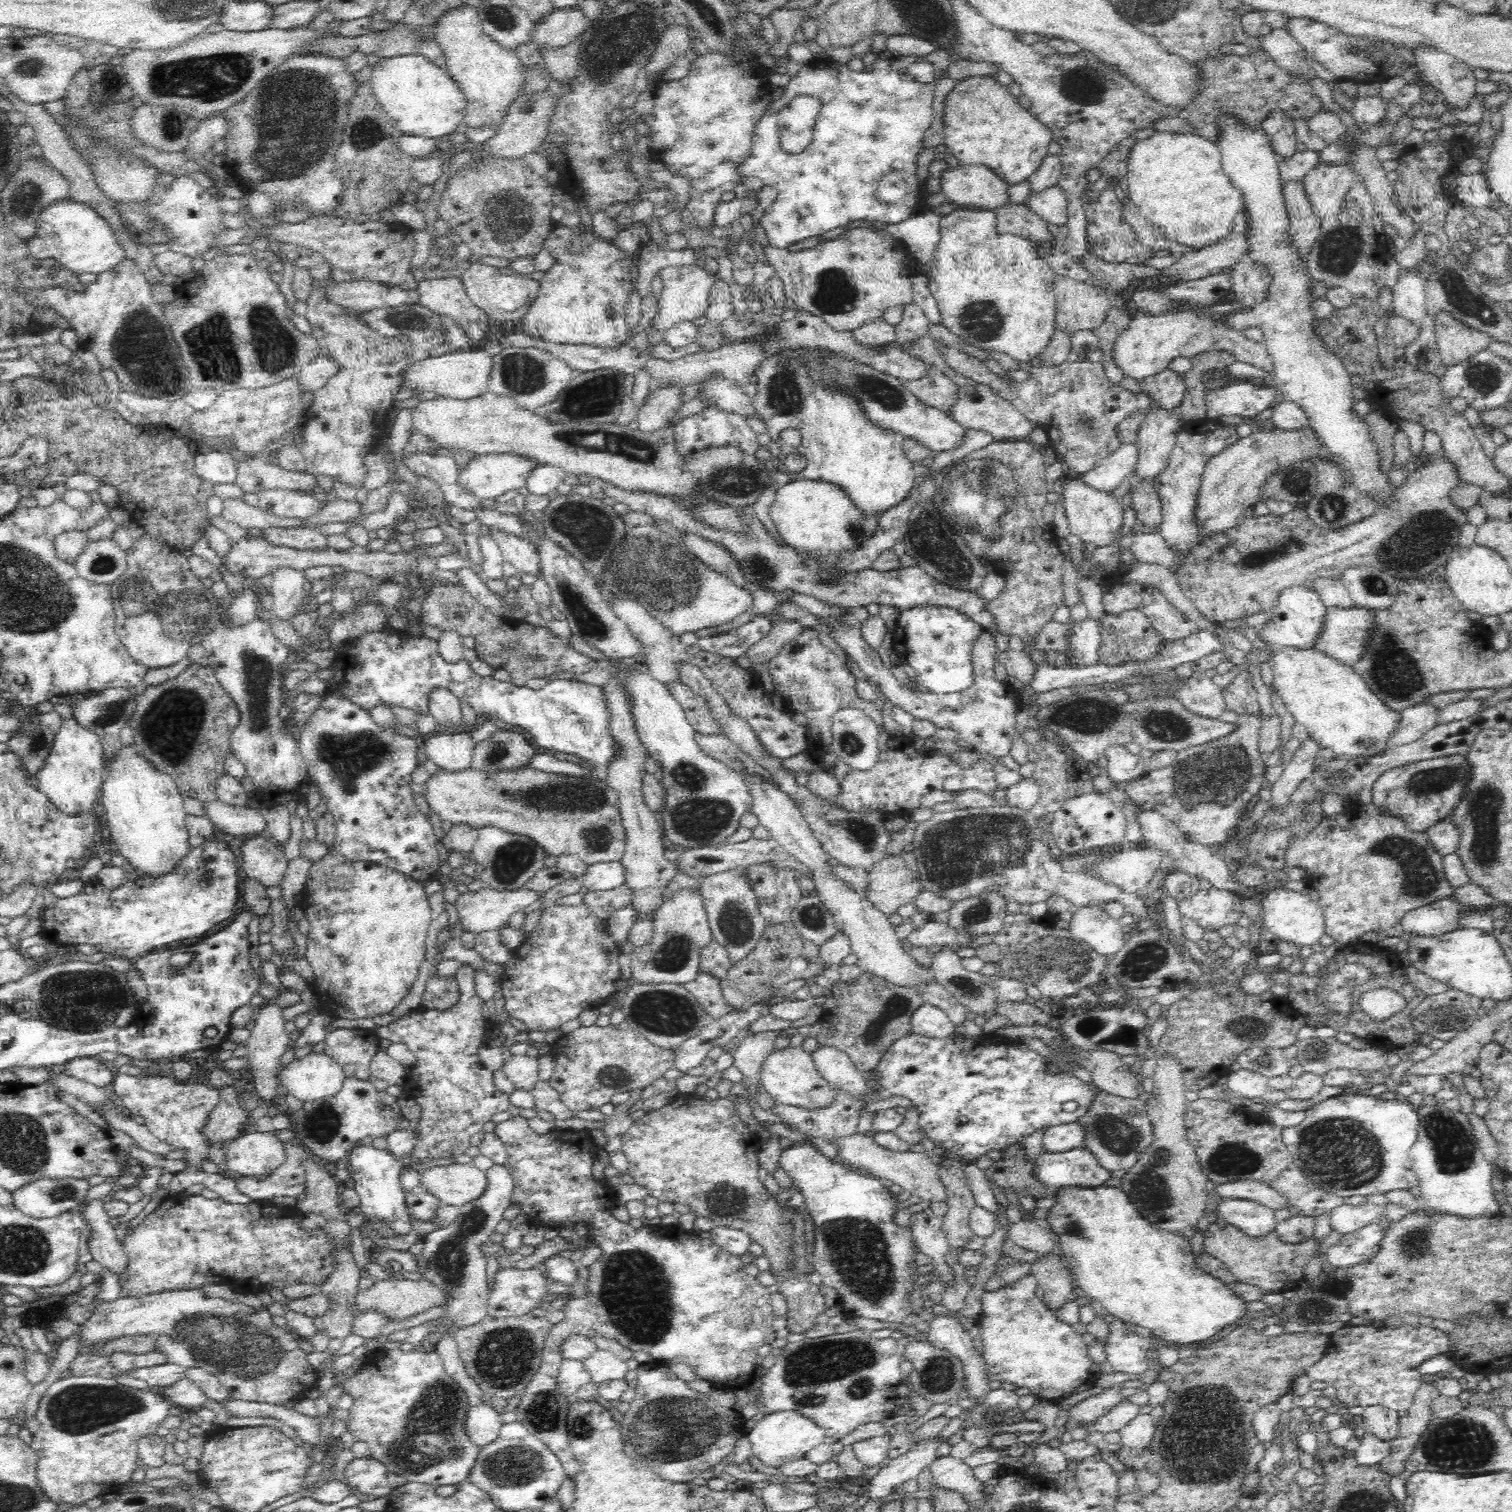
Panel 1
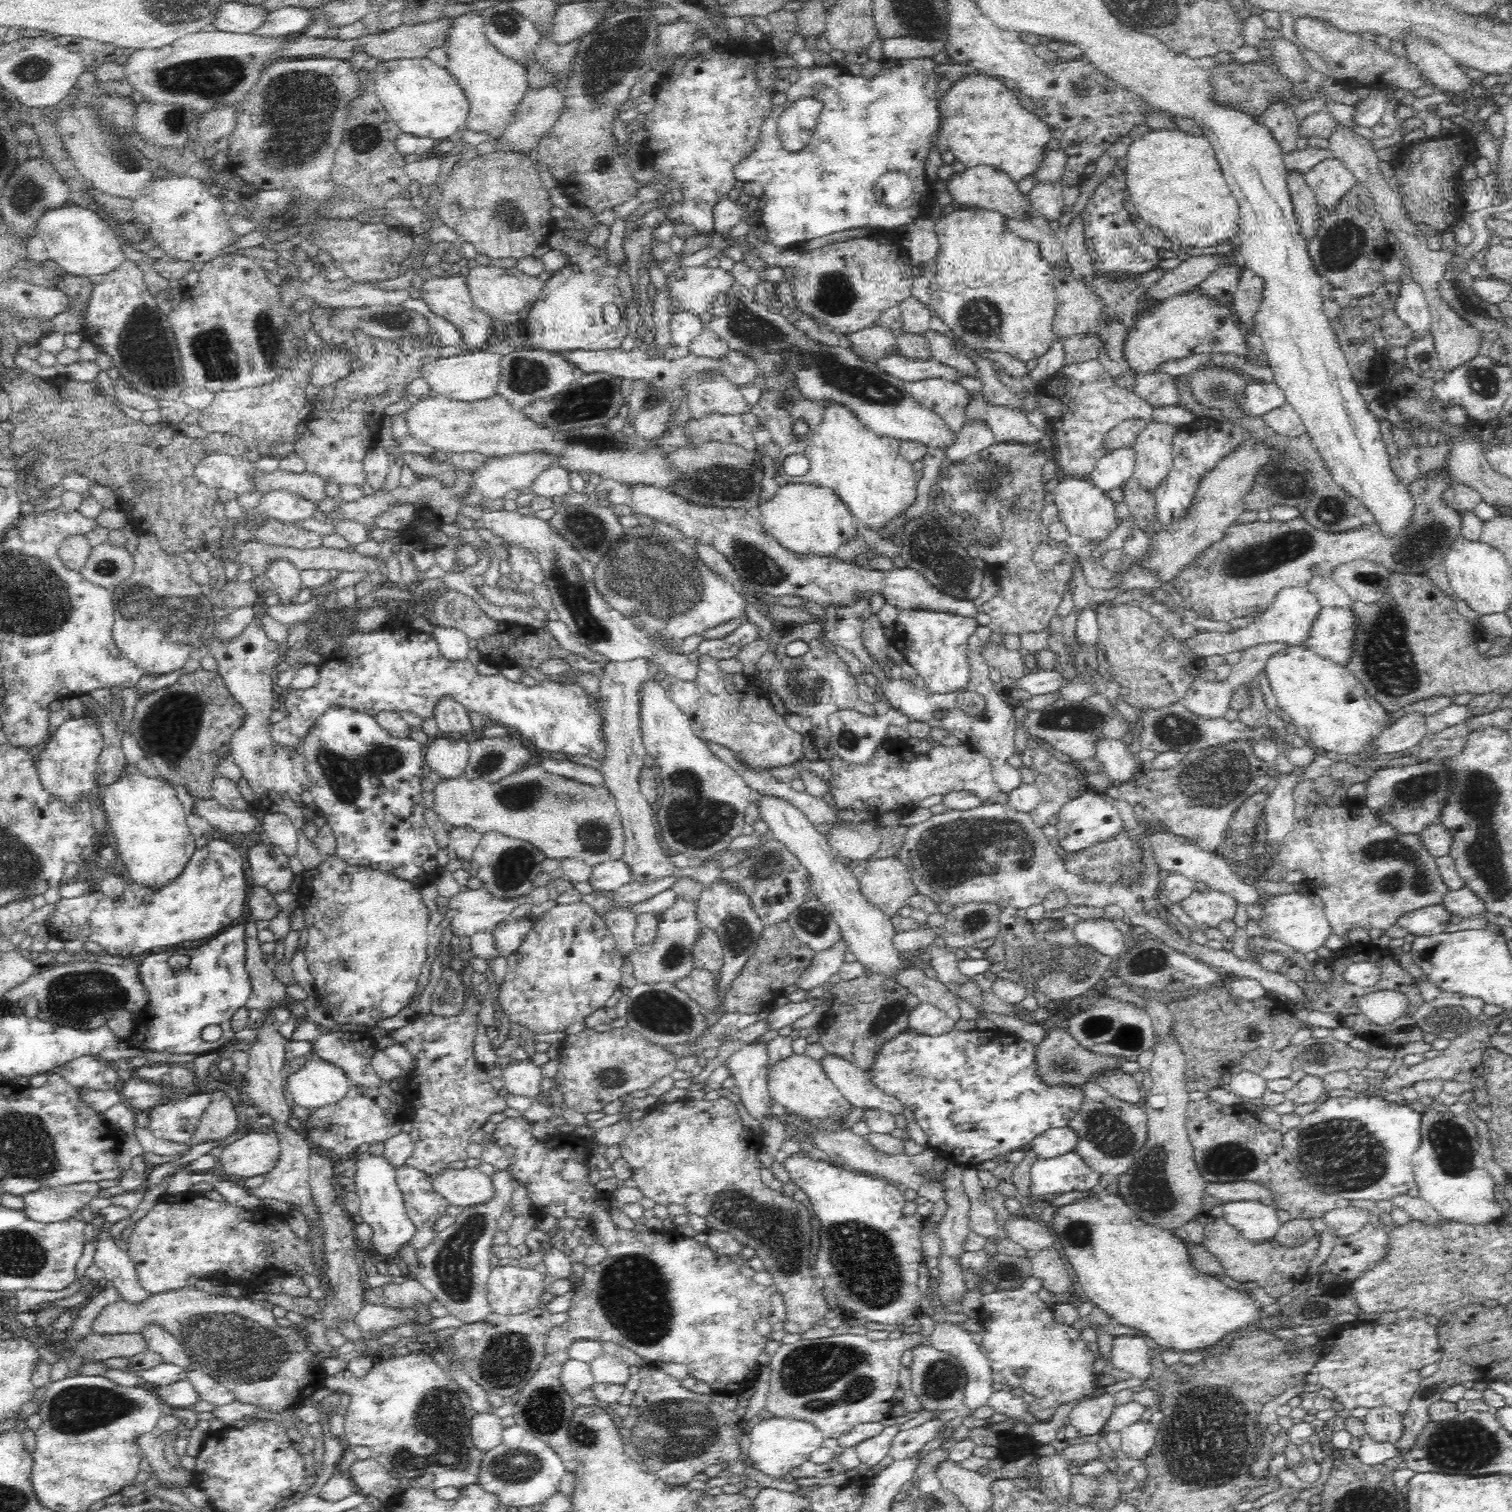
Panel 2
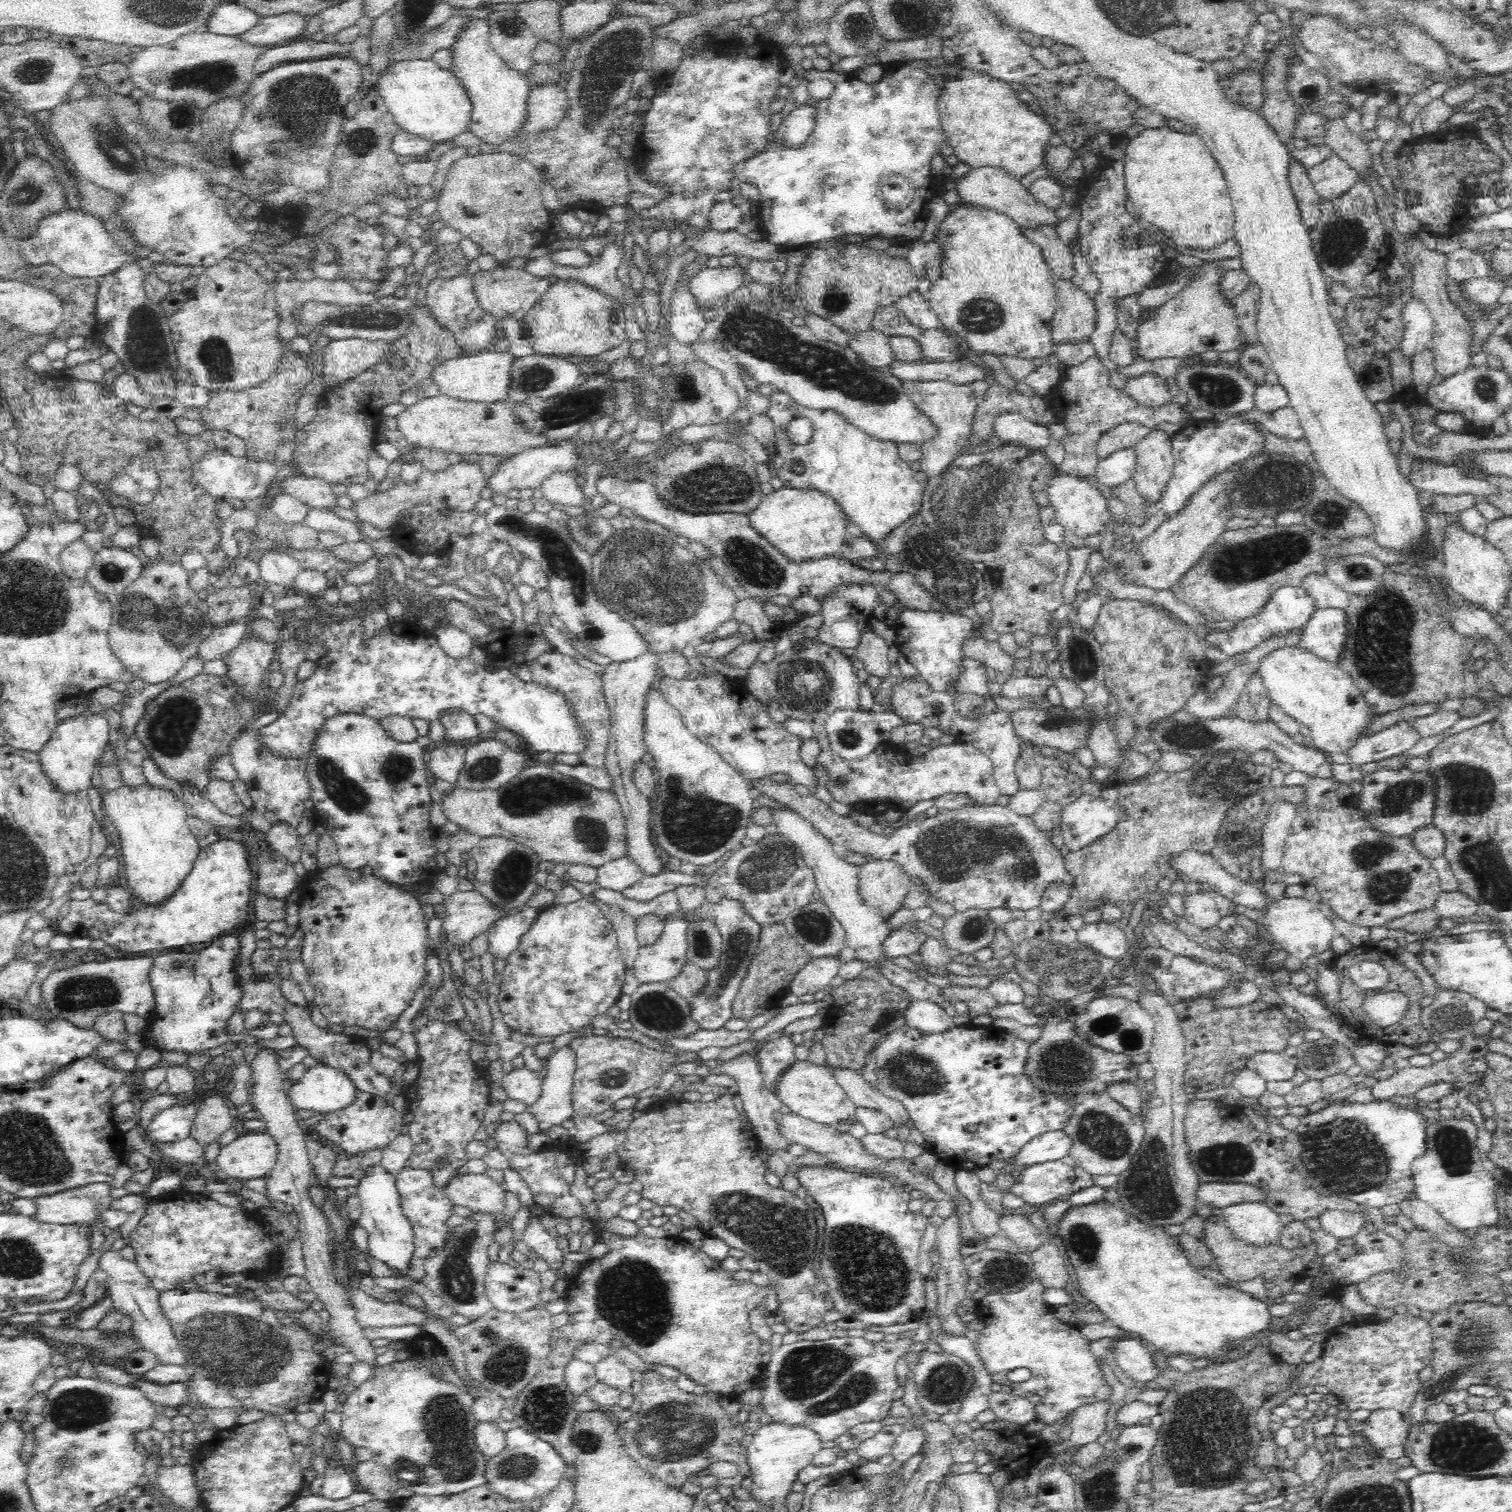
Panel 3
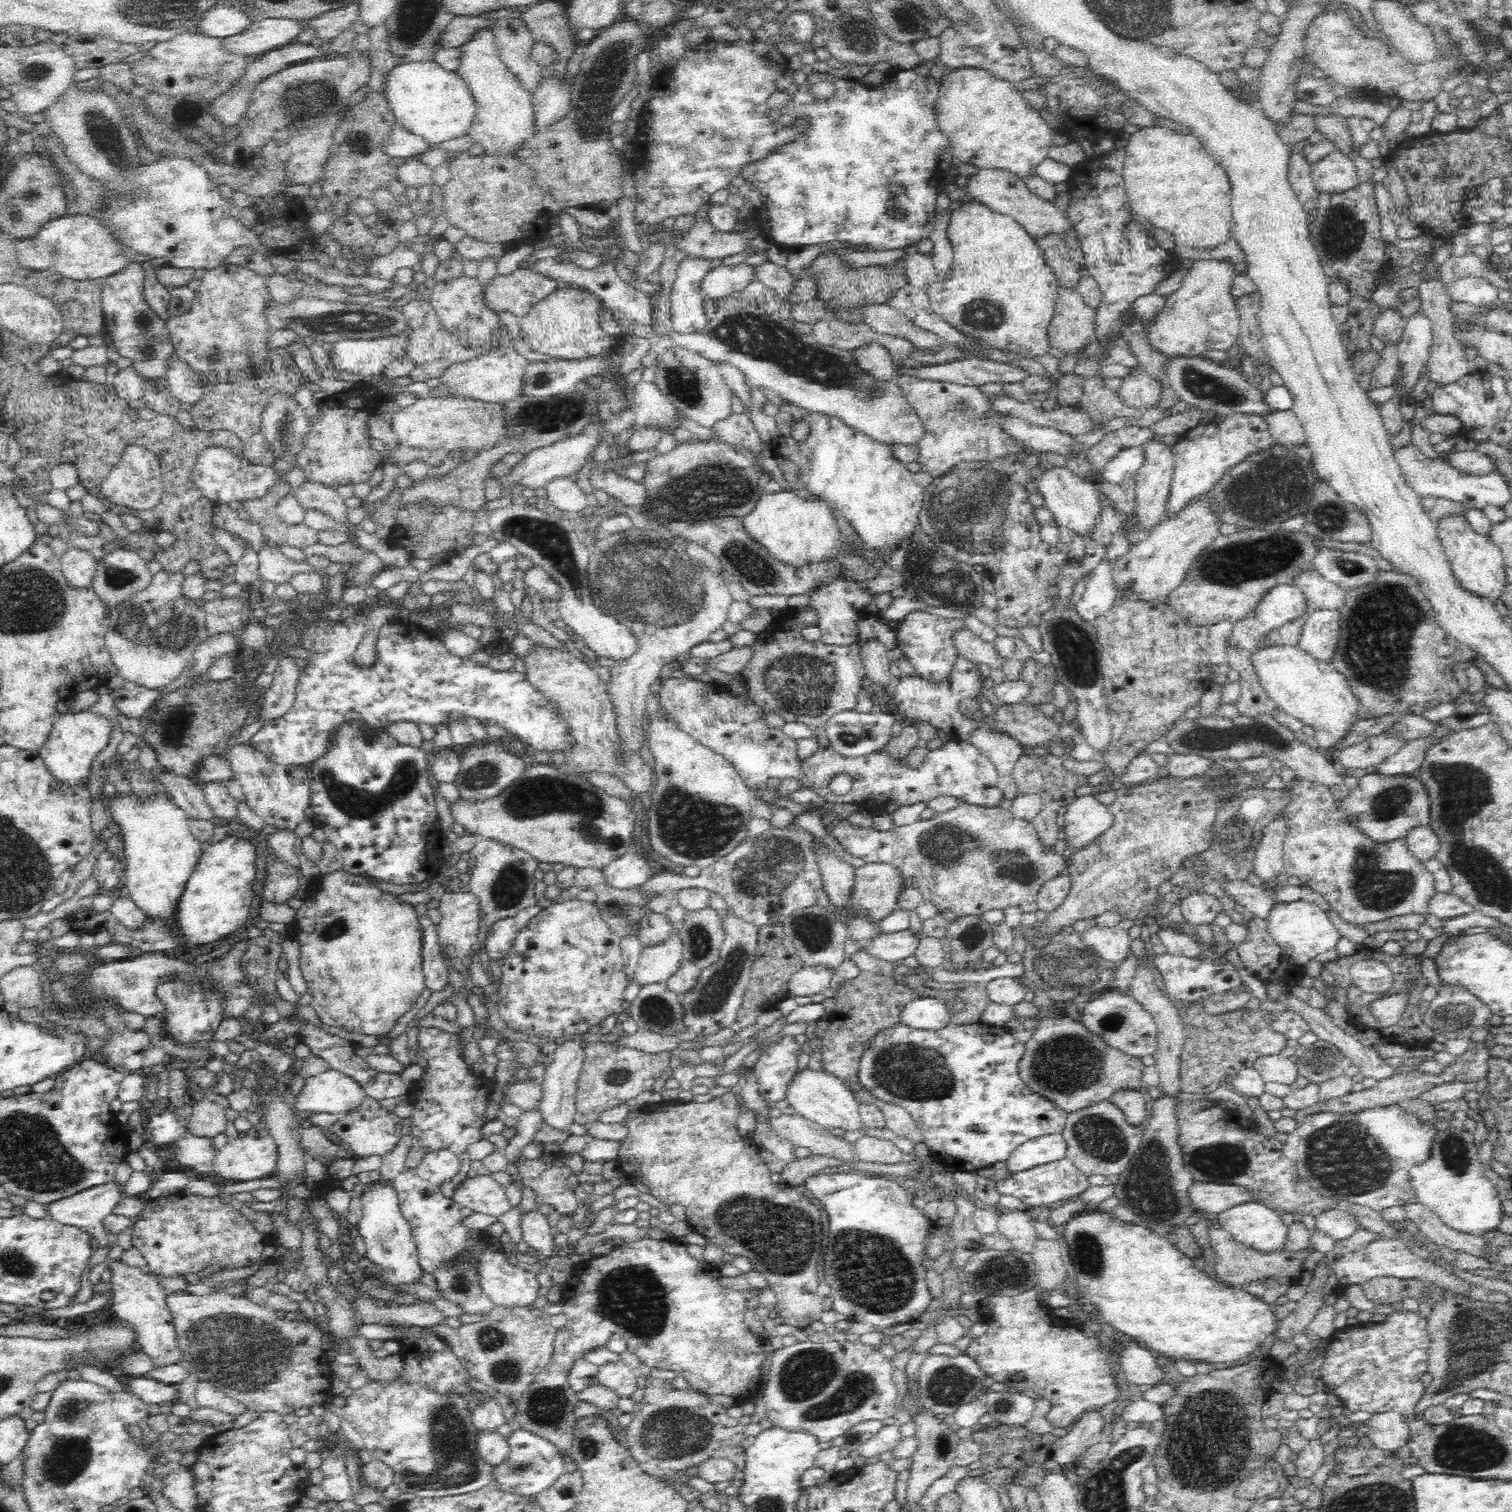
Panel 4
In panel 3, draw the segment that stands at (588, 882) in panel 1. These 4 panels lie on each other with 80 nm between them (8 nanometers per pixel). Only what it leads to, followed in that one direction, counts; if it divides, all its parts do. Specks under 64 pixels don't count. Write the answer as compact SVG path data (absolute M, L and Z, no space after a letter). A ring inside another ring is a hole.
M626 854L618 860L612 860L598 868L596 883L602 888L623 892L644 878L644 869Z

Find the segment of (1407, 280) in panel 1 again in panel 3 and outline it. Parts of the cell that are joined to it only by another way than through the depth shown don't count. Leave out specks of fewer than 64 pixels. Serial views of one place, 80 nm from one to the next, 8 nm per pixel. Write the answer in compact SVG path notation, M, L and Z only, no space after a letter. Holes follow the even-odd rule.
M1414 298L1402 310L1402 320L1405 332L1402 333L1402 340L1397 344L1397 348L1400 348L1404 358L1412 361L1414 356L1431 350L1435 322L1424 303Z

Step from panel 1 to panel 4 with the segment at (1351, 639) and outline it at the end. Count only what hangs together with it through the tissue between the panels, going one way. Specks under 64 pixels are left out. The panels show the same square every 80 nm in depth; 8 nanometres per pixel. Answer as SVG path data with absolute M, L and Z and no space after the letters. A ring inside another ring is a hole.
M1313 610L1307 616L1298 647L1319 661L1329 661L1340 638L1337 610Z

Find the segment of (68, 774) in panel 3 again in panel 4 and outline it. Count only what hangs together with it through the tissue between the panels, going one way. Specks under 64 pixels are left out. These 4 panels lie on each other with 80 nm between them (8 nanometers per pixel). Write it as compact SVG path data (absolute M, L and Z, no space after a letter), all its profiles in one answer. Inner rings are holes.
M90 710L61 713L54 721L52 730L42 745L40 756L59 780L69 784L87 784L92 761L108 744L113 728L114 724L108 720L108 717Z

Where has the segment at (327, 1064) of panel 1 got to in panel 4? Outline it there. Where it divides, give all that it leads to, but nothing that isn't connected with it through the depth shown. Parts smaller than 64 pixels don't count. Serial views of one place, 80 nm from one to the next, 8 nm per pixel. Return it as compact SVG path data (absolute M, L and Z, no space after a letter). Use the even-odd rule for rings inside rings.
M328 1070L306 1080L296 1098L290 1098L297 1113L328 1113L340 1116L363 1106L367 1093L355 1078Z

